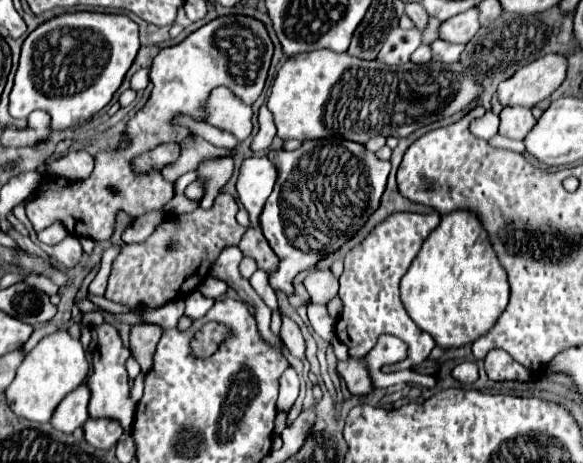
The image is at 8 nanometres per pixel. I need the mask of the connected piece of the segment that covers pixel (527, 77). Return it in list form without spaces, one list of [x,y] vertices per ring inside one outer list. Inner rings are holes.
[[[559,53],[543,55],[525,67],[521,67],[513,77],[505,79],[497,93],[499,101],[507,105],[533,107],[543,99],[549,99],[563,79],[567,77],[567,57]]]

